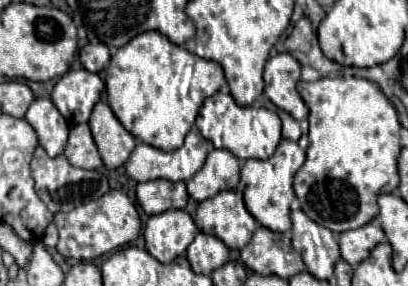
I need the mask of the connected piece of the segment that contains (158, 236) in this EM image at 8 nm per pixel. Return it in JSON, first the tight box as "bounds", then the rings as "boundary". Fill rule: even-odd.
{"bounds":[144,210,198,264],"boundary":[[[166,210],[162,214],[150,216],[144,228],[146,250],[162,264],[170,264],[176,256],[182,256],[198,228],[188,212]]]}

